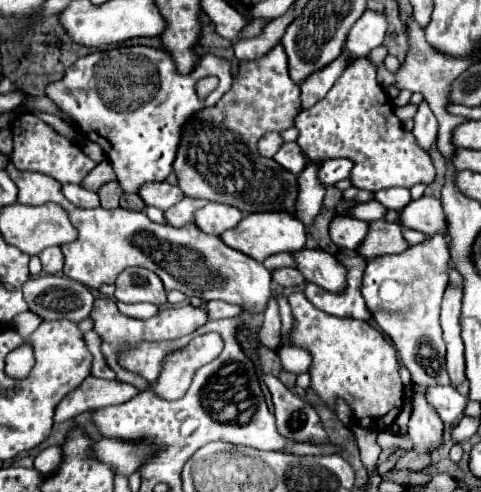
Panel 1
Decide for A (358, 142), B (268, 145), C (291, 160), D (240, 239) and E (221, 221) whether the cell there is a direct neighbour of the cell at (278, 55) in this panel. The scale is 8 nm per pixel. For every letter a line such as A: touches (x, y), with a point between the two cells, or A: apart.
A: touches (296, 117)
B: touches (258, 141)
C: touches (283, 167)
D: touches (272, 211)
E: touches (229, 204)

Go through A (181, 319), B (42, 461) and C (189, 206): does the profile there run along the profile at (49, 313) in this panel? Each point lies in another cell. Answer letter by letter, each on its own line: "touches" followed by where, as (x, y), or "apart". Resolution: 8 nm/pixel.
A: touches (91, 308)
B: apart
C: apart

